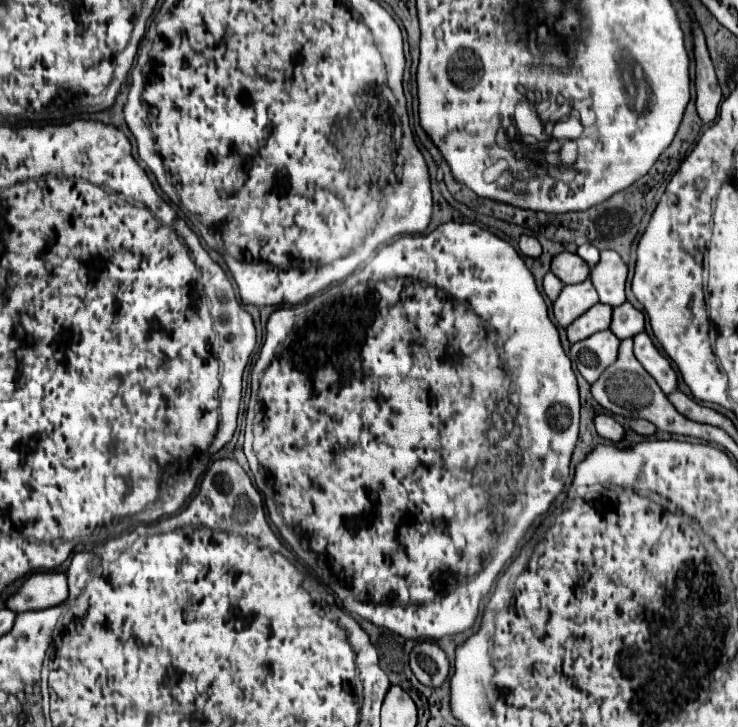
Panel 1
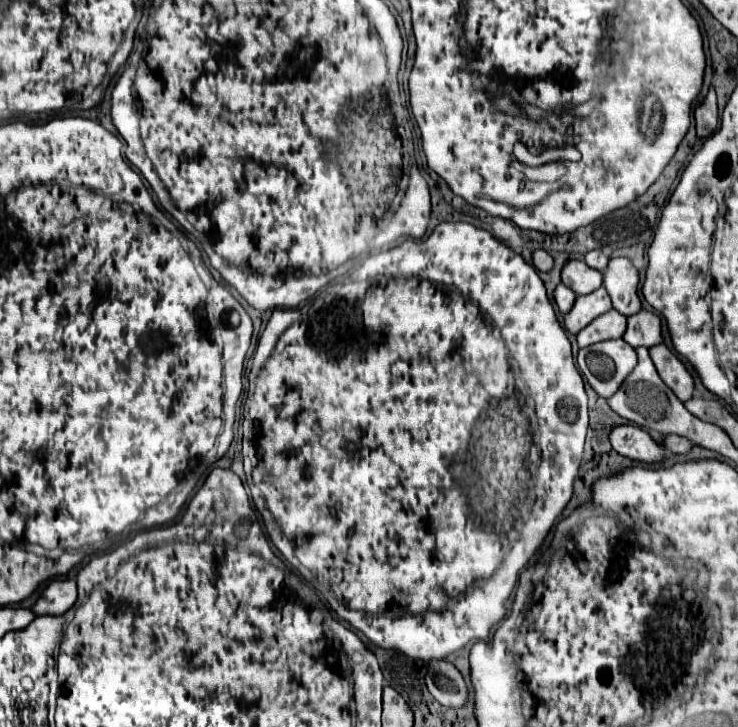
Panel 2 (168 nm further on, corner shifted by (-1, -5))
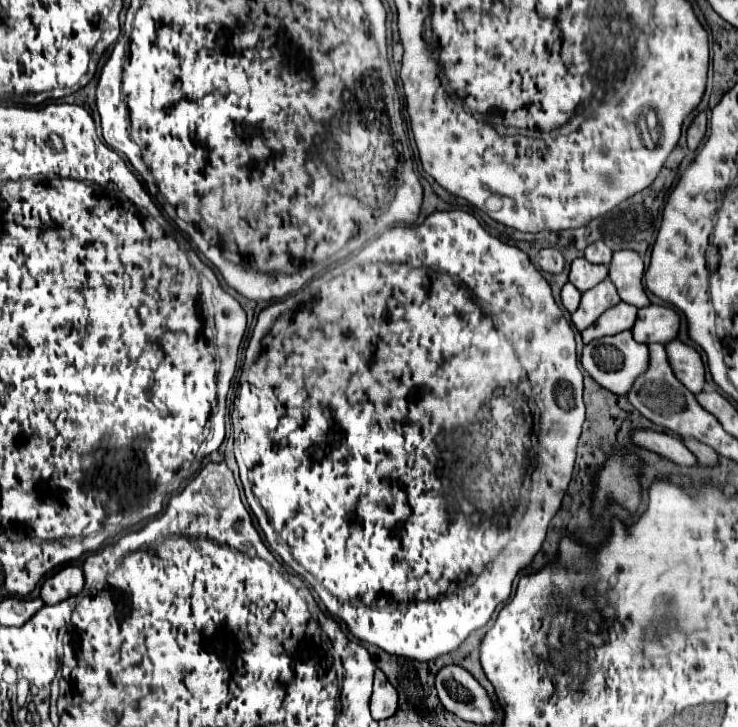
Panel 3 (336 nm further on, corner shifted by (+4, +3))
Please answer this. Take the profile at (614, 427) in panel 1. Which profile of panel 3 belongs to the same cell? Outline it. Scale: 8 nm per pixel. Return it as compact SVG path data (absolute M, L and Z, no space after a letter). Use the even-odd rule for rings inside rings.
M634 431L634 443L642 449L650 449L650 451L656 451L668 459L672 459L674 463L678 465L686 465L686 467L692 467L692 465L698 465L698 459L696 455L684 447L684 443L676 437L670 437L666 433L656 433L656 431Z

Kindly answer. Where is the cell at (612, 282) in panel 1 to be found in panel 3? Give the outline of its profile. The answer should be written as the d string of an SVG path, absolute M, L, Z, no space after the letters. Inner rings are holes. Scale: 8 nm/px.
M616 251L610 263L610 281L616 285L624 303L644 307L650 305L650 299L642 287L644 261L636 251Z

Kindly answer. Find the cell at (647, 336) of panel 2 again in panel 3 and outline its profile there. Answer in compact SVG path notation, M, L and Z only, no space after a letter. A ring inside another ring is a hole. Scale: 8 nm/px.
M648 305L638 311L632 335L640 343L668 343L678 337L680 315L666 305Z

